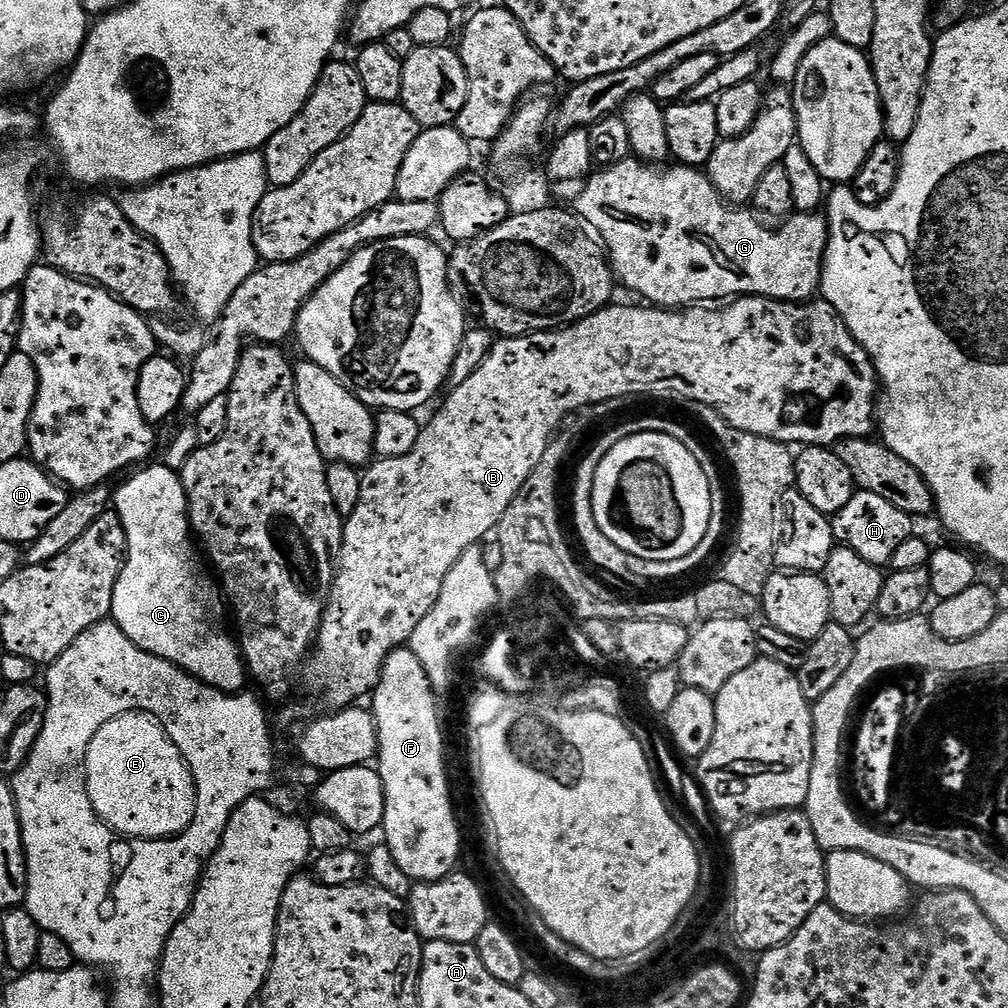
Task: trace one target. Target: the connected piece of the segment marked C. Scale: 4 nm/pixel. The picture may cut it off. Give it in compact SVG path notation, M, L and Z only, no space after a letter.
M156 462L153 468L148 467L149 466L144 466L139 470L133 471L131 473L133 476L130 477L120 489L117 487L114 492L114 511L120 516L120 521L124 527L124 533L128 539L128 546L124 557L124 568L121 570L118 582L114 586L114 602L112 603L111 619L124 631L126 638L130 638L130 642L134 642L134 646L138 646L142 650L146 650L158 658L168 660L172 664L177 664L182 671L188 672L196 680L200 680L204 684L209 684L211 688L217 688L223 692L235 694L245 687L244 680L247 681L249 679L248 670L244 666L244 655L240 652L240 645L237 637L233 635L233 633L231 636L231 634L228 633L227 626L224 625L226 600L222 595L221 585L217 583L213 577L213 581L208 577L209 569L206 567L205 561L202 559L201 553L194 543L194 533L188 523L188 499L186 498L186 490L180 481L180 473L179 471L164 467L163 463L160 462Z

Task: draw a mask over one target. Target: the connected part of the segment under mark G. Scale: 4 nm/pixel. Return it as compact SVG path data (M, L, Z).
M639 159L623 160L613 168L589 175L576 200L575 215L583 223L585 220L587 227L602 241L619 283L621 280L630 291L637 292L644 299L641 301L673 310L741 296L808 302L820 292L820 275L824 273L824 255L828 249L828 222L823 215L792 214L781 223L785 223L781 228L771 232L764 228L760 221L763 219L755 211L744 206L729 206L701 169L672 167L676 168L659 172L656 169L659 167Z

